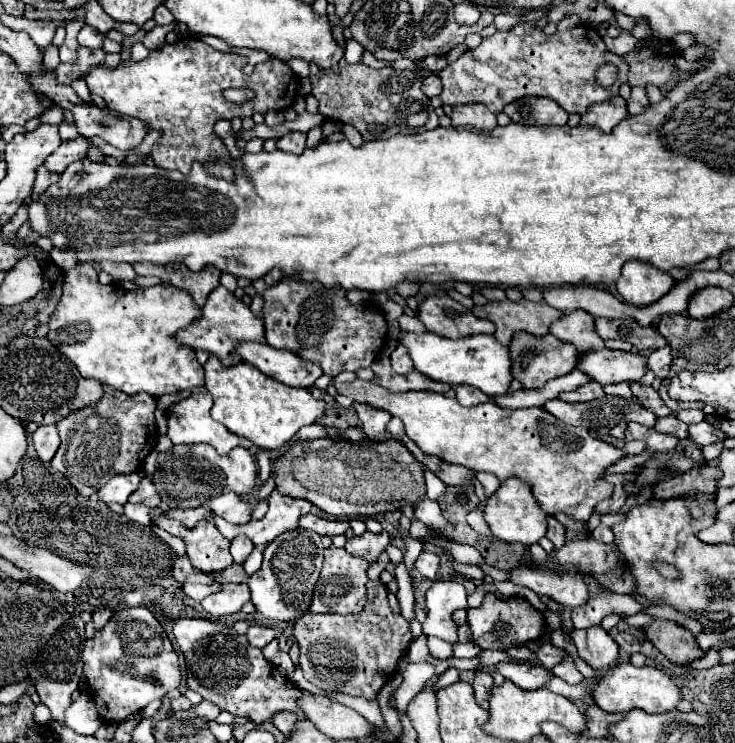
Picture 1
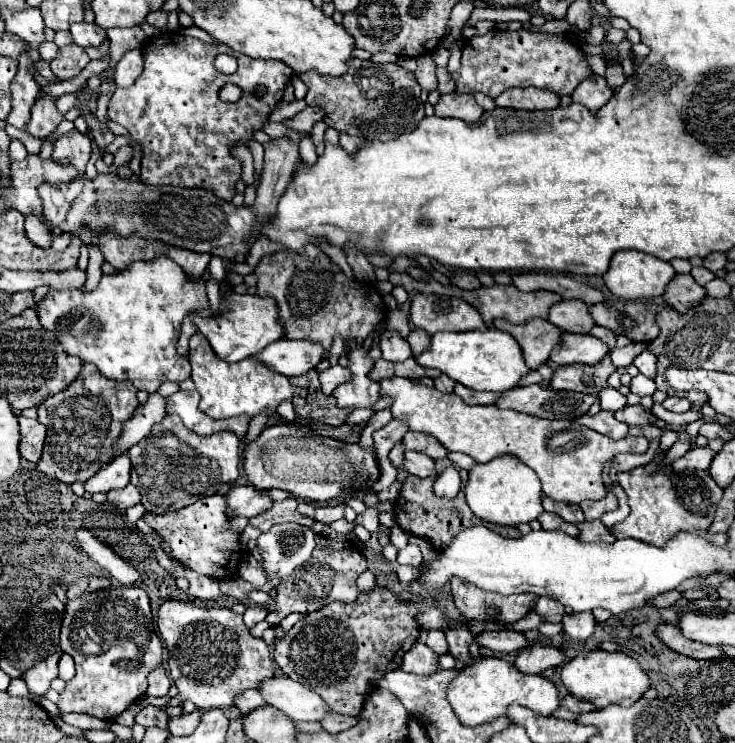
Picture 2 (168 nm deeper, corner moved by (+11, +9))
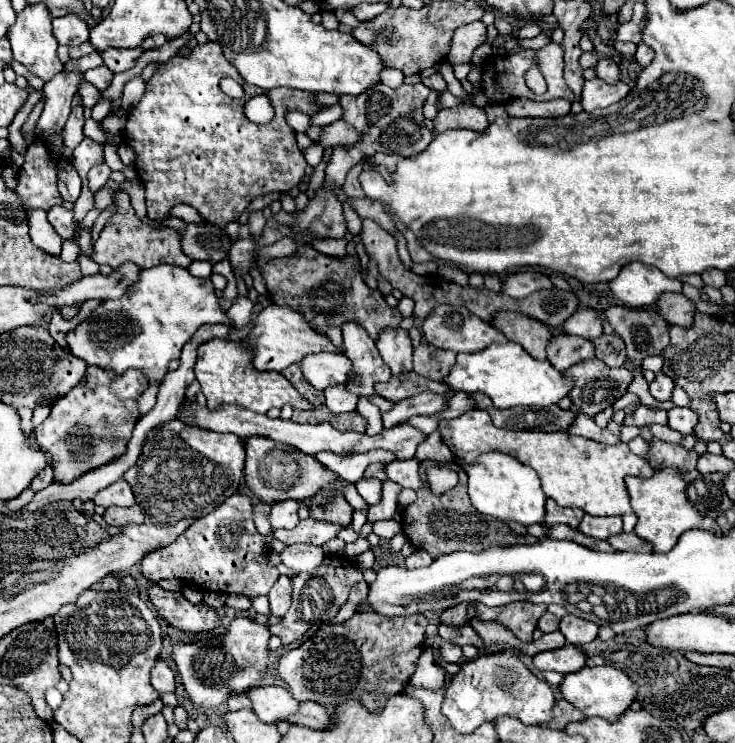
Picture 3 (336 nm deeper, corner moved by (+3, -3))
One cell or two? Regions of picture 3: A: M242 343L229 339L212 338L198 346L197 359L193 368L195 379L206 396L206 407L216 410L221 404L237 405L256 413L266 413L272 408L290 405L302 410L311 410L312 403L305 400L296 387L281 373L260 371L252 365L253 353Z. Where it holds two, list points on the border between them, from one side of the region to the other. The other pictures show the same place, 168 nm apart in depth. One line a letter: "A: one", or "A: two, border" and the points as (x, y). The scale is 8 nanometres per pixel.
A: one

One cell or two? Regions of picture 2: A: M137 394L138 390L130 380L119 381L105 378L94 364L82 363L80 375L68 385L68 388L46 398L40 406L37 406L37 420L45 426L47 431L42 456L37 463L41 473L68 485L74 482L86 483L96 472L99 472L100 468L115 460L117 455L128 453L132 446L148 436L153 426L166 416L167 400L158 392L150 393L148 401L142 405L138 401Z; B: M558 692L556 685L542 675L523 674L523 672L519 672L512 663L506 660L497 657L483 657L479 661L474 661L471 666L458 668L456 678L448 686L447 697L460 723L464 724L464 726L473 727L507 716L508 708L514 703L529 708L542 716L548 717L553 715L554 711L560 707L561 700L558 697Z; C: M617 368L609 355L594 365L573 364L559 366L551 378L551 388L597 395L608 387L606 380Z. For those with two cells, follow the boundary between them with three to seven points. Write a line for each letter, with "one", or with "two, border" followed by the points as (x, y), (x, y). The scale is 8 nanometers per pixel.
A: two, border (140, 405), (121, 428), (121, 434), (116, 443), (117, 454)
B: one
C: one

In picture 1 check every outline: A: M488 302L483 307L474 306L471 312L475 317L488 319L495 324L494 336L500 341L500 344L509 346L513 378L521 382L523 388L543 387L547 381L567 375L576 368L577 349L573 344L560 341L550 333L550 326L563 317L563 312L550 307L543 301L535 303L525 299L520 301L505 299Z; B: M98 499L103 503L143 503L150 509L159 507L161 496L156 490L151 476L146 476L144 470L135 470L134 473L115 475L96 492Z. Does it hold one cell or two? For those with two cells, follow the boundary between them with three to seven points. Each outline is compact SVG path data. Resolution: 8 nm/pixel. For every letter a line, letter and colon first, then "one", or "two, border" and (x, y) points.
A: two, border (549, 333), (535, 335), (524, 330), (518, 330), (511, 337), (509, 345)
B: two, border (146, 476), (127, 498), (128, 501)

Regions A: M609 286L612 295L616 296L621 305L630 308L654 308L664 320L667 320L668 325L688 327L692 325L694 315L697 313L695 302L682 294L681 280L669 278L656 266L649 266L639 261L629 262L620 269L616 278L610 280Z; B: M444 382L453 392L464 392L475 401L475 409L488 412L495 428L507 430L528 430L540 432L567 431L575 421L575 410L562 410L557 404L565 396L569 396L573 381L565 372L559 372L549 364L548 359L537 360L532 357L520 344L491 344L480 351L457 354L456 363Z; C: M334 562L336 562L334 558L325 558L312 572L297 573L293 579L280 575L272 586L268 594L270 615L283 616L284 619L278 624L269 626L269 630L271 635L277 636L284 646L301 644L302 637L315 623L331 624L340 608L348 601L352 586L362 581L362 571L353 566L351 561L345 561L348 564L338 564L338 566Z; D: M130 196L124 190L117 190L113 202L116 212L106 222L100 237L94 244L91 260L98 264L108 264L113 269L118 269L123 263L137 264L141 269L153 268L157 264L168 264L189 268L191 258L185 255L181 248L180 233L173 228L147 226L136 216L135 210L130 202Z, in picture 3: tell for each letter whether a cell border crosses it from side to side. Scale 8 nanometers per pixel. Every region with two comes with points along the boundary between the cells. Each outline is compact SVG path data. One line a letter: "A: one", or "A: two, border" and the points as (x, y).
A: two, border (681, 293), (665, 292), (655, 301), (654, 307)
B: two, border (467, 393), (482, 392), (499, 408), (556, 404)
C: two, border (291, 579), (291, 602), (284, 616)
D: one

